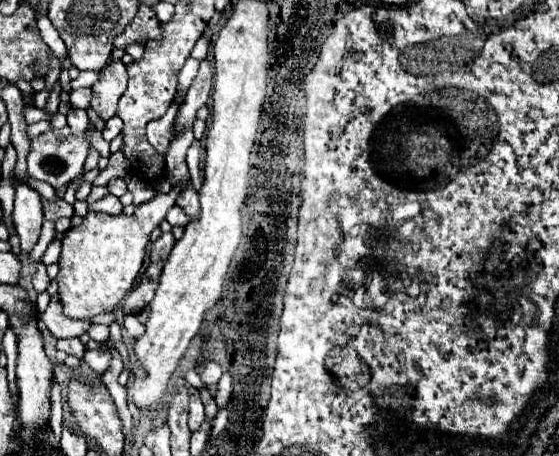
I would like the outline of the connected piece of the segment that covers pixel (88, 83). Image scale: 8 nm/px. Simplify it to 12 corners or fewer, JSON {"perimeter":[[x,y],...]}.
{"perimeter":[[81,71],[71,80],[73,90],[91,87],[99,80],[99,72]]}

